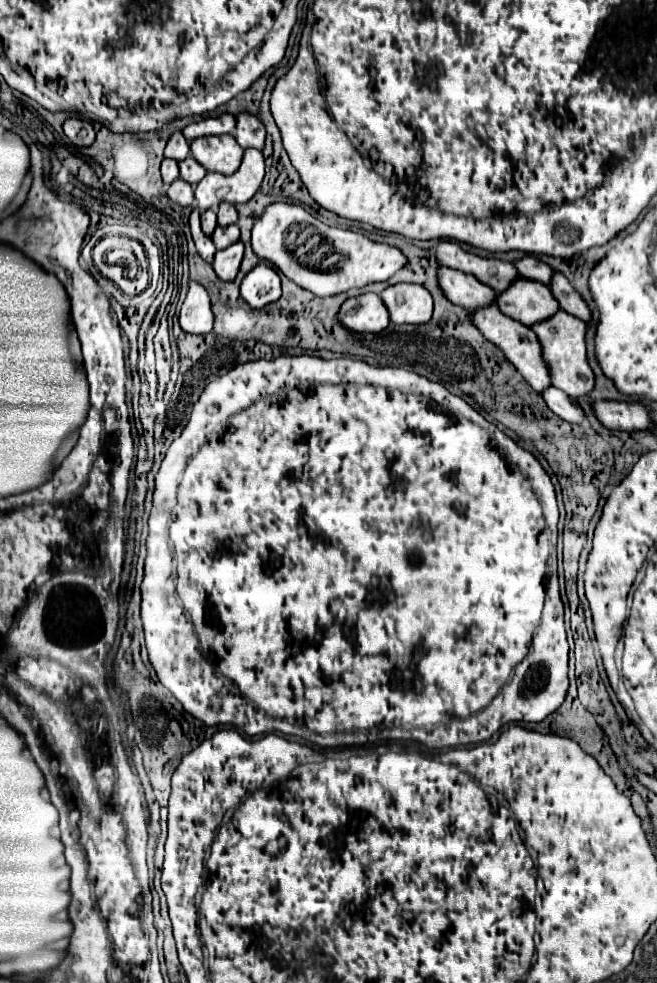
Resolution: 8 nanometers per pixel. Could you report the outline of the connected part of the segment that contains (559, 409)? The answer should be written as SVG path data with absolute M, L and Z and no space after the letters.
M547 388L543 392L543 398L547 402L547 406L563 420L571 422L571 424L581 424L585 420L585 414L583 410L577 406L575 400L571 400L565 392L561 392L559 388Z

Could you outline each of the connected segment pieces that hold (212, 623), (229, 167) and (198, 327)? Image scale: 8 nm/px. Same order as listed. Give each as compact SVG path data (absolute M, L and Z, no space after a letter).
M305 354L305 356L279 356L279 357L277 357L277 358L273 358L273 360L255 360L255 362L245 362L245 364L239 364L239 366L235 366L235 368L233 368L233 370L229 370L229 372L227 372L227 374L225 374L225 376L221 376L221 378L217 378L217 380L213 380L213 382L211 382L211 384L209 384L209 386L207 386L207 388L205 388L205 392L203 392L203 394L201 394L201 398L199 398L199 400L197 400L197 402L195 402L195 406L193 406L193 412L191 412L191 418L189 418L189 422L187 422L187 426L185 426L185 430L183 430L183 432L181 432L181 436L179 436L179 438L177 438L177 440L175 440L175 442L173 442L173 444L171 444L171 446L169 446L169 450L167 450L167 456L165 456L165 460L163 460L163 464L161 464L161 468L159 468L159 472L157 472L157 478L155 478L155 494L153 494L153 510L151 510L151 516L149 516L149 538L147 538L147 560L145 560L145 578L143 578L143 584L141 584L141 594L143 594L143 602L141 602L141 618L143 618L143 626L145 626L145 640L147 640L147 652L149 652L149 660L151 660L151 664L153 664L153 668L155 668L155 672L157 672L157 678L159 678L159 680L161 680L161 684L163 684L163 686L165 686L165 688L169 688L169 692L171 692L171 694L173 694L173 696L175 696L175 698L177 698L177 700L179 700L179 702L181 702L181 704L183 704L183 708L185 708L185 710L187 710L187 712L189 712L189 714L193 714L193 716L195 716L195 718L199 718L199 720L201 720L201 722L205 722L205 724L207 724L207 726L215 726L215 724L231 724L231 726L235 726L235 728L241 728L241 730L243 730L243 732L245 732L245 734L247 734L247 736L257 736L257 734L267 734L267 732L283 732L283 734L293 734L293 736L299 736L299 738L301 738L301 740L305 740L305 742L313 742L313 744L315 744L315 736L319 736L319 734L333 734L333 732L355 732L355 730L367 730L367 728L373 728L373 726L377 726L377 724L383 724L383 722L385 722L385 724L387 724L387 726L409 726L409 724L411 724L411 726L415 726L415 728L431 728L431 726L437 726L437 728L439 728L439 724L441 724L441 740L439 740L439 742L437 742L437 746L459 746L459 744L463 744L463 746L467 746L467 744L481 744L481 742L487 742L487 740L489 740L489 738L491 738L491 736L493 736L493 734L495 734L495 732L499 732L499 730L501 730L501 728L503 728L503 726L505 726L505 724L513 724L513 722L519 722L519 724L529 724L529 722L541 722L541 720L543 720L543 718L545 718L545 716L549 716L549 714L551 714L551 712L555 712L555 710L557 710L557 708L559 708L559 706L561 706L561 704L563 704L563 700L565 700L565 694L567 694L567 688L569 688L569 679L568 679L568 662L569 662L569 644L568 644L568 642L567 642L567 632L566 632L566 628L565 628L565 622L564 622L564 603L563 603L563 602L562 602L562 599L561 599L561 595L560 595L560 588L559 588L559 581L558 581L558 573L557 573L557 560L555 560L555 554L553 554L553 548L555 548L555 544L557 544L557 518L559 518L559 512L557 512L557 500L555 500L555 490L553 490L553 484L551 484L551 478L549 478L549 474L547 474L547 472L545 472L545 470L543 470L543 466L541 466L541 464L539 464L539 462L537 462L537 458L535 458L535 456L533 456L533 454L531 454L531 452L527 452L527 450L523 450L523 448L519 448L519 446L517 446L517 444L515 444L515 442L513 442L513 440L511 440L511 438L509 438L509 436L505 436L505 434L503 434L503 432L501 432L501 430L499 430L499 428L497 428L497 426L495 426L495 424L493 424L493 422L487 422L487 420L485 420L485 418L483 418L483 416L481 416L481 414L479 414L479 412L477 412L477 410L473 410L473 408L471 408L471 406L469 406L469 404L467 404L467 402L465 402L465 400L461 400L461 398L459 398L459 396L455 396L455 394L451 394L451 392L449 392L449 390L447 390L447 388L443 388L443 386L441 386L441 384L437 384L437 382L431 382L431 380L427 380L427 378L425 378L425 376L419 376L419 374L415 374L415 372L409 372L409 368L407 368L407 367L393 367L393 366L385 366L385 367L382 367L382 368L381 368L381 366L369 366L369 364L367 364L367 362L361 362L361 360L357 360L357 359L353 359L353 358L350 358L350 357L344 357L344 358L333 358L333 359L330 359L330 360L325 360L325 359L323 359L323 358L320 358L320 357L317 357L317 356L307 356L307 354Z
M231 134L197 138L191 142L191 154L209 172L219 174L233 174L243 158L243 150Z
M199 282L189 284L187 298L181 306L179 324L189 334L207 334L213 330L213 312L207 290Z

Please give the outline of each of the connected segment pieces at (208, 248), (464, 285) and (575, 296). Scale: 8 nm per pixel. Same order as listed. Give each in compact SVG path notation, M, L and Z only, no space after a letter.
M195 208L195 210L191 212L189 226L191 226L191 236L193 236L193 242L195 242L195 246L197 246L199 256L201 256L207 264L211 264L211 262L213 262L213 256L215 256L215 244L213 244L213 240L211 240L209 236L205 236L205 234L201 232L199 208Z
M441 266L437 272L437 280L445 296L457 306L463 306L467 310L477 310L495 304L497 298L495 290L481 284L475 276Z
M557 272L551 288L553 288L553 294L557 296L557 300L561 304L561 310L565 310L565 312L581 318L583 322L591 324L591 318L593 318L591 308L587 306L587 302L581 298L581 294L569 284L569 280L563 274Z

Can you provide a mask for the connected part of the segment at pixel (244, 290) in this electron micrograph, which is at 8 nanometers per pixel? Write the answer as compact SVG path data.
M261 262L257 264L241 282L241 298L251 306L251 308L263 308L281 296L281 280L277 270Z

